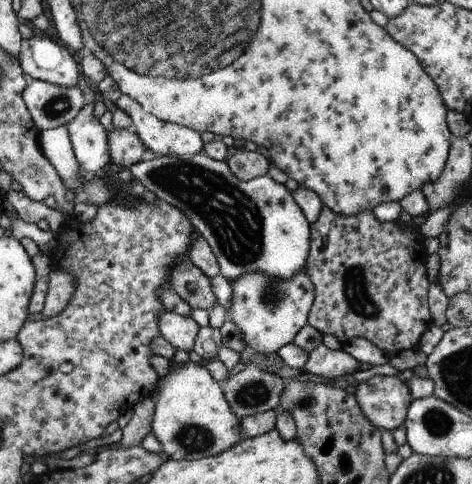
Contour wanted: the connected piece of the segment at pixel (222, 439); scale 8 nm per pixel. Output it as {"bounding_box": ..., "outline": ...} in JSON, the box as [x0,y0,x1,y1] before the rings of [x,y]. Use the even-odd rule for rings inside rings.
{"bounding_box":[150,360,241,461],"outline":[[[190,360],[160,377],[150,399],[154,401],[152,428],[164,454],[177,461],[213,457],[241,440],[240,420],[231,409],[218,380],[206,366]]]}

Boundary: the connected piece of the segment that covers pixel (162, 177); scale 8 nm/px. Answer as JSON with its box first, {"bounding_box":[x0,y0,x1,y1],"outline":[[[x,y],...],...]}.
{"bounding_box":[129,151,311,282],"outline":[[[204,151],[189,158],[172,155],[156,156],[129,168],[138,182],[158,199],[179,208],[202,235],[217,258],[219,271],[228,282],[252,271],[264,271],[270,276],[289,279],[306,267],[311,248],[311,223],[286,185],[272,179],[268,173],[245,181],[234,174],[228,162],[210,158]]]}

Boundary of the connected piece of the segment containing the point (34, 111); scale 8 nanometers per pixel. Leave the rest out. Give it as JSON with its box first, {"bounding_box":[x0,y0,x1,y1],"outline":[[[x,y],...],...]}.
{"bounding_box":[23,79,84,131],"outline":[[[38,79],[24,87],[23,99],[32,120],[42,131],[58,127],[58,108],[70,108],[70,120],[74,121],[84,106],[84,94],[78,85],[61,87]]]}

